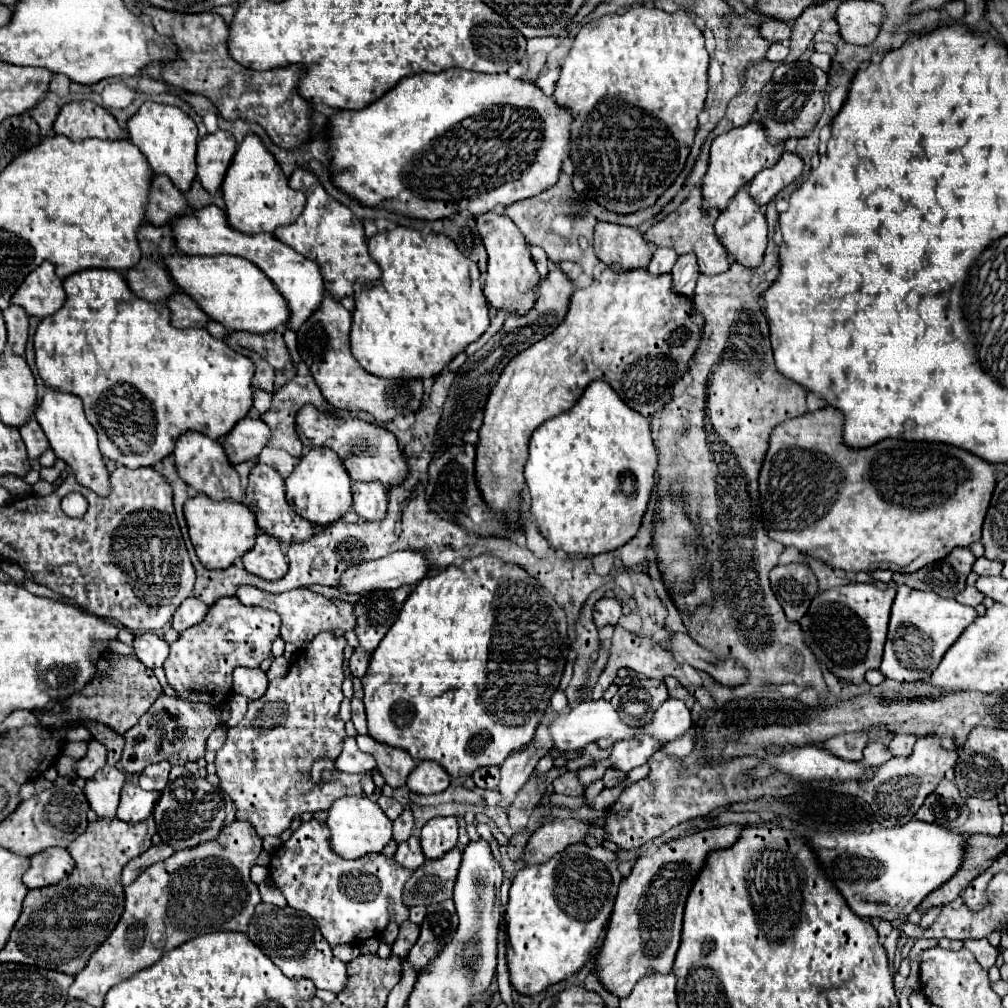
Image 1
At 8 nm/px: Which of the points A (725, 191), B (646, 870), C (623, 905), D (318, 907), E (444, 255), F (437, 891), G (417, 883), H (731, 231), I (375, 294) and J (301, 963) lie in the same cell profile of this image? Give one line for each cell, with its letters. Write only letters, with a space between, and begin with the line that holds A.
A
B C
D
E I
F G
H
J

